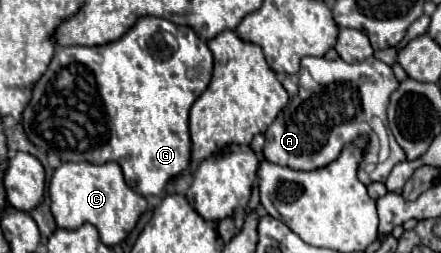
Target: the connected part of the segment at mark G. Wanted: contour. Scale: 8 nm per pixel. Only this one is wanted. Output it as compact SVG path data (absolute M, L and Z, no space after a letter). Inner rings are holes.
M142 17L122 39L112 41L108 45L100 45L100 47L58 47L54 51L54 57L46 69L46 73L34 83L32 87L32 97L28 101L28 105L24 107L22 113L22 127L26 137L44 153L54 153L58 155L62 161L86 161L86 163L94 163L94 165L102 165L108 161L114 161L122 167L126 183L140 193L142 197L148 195L160 195L164 193L166 185L170 183L170 179L178 177L180 173L184 173L190 165L190 133L188 133L188 111L192 107L192 103L204 93L204 89L210 83L212 77L212 53L208 49L208 45L190 29L190 27L178 27L166 19L158 19L158 17Z

